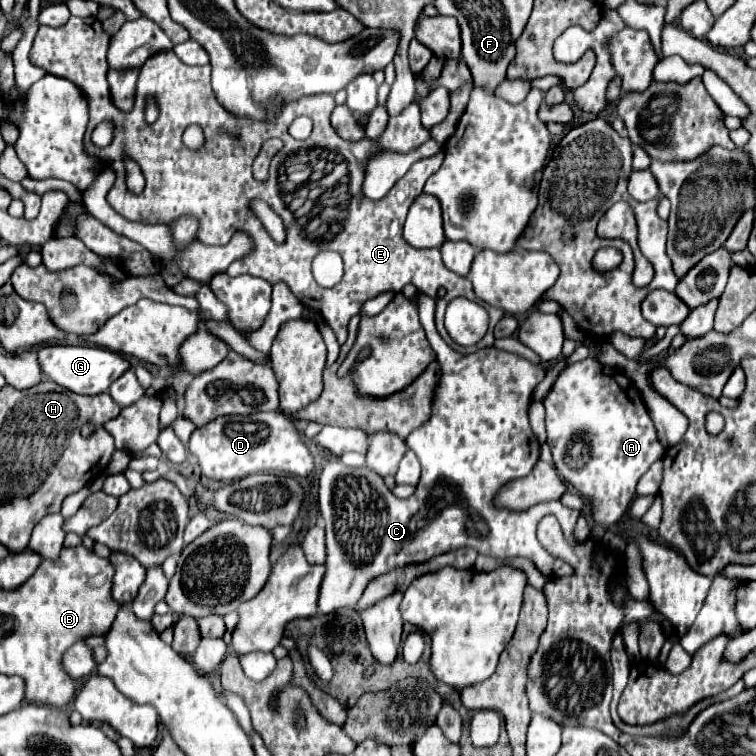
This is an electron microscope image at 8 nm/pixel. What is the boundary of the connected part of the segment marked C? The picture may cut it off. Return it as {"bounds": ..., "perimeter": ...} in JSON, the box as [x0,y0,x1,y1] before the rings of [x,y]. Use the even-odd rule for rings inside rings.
{"bounds":[319,294,579,614],"perimeter":[[[427,294],[417,296],[417,310],[419,310],[419,320],[427,334],[427,340],[431,348],[435,350],[437,362],[441,366],[441,378],[433,392],[431,416],[425,424],[413,430],[405,440],[407,446],[417,454],[421,462],[421,482],[411,498],[401,500],[393,496],[393,492],[385,486],[379,474],[375,474],[377,488],[363,488],[363,474],[371,476],[369,468],[361,468],[353,472],[351,468],[347,470],[339,460],[329,460],[323,464],[319,472],[319,510],[325,520],[325,530],[327,530],[327,574],[323,578],[321,594],[319,594],[321,614],[355,606],[367,582],[391,568],[399,568],[411,562],[425,562],[433,556],[439,556],[443,552],[463,548],[463,546],[471,546],[479,554],[487,554],[495,558],[513,558],[513,556],[531,558],[535,566],[551,578],[563,578],[563,576],[575,574],[573,566],[569,566],[565,560],[555,558],[549,552],[545,552],[545,548],[539,544],[535,536],[535,528],[537,528],[537,522],[545,514],[555,512],[563,528],[563,536],[569,536],[569,542],[577,542],[575,540],[575,524],[579,518],[577,510],[565,508],[561,502],[537,504],[529,508],[527,512],[497,510],[493,506],[495,492],[505,482],[527,476],[539,460],[539,442],[529,428],[527,406],[531,400],[531,392],[543,380],[545,370],[517,354],[501,352],[493,346],[481,348],[473,354],[459,354],[435,330],[435,318],[433,318],[435,302]],[[375,500],[383,500],[383,508],[375,508]]]}

